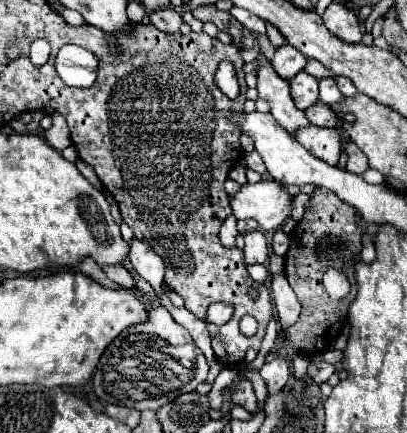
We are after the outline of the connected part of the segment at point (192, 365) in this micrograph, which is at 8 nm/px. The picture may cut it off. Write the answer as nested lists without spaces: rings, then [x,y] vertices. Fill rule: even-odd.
[[[162,305],[150,309],[146,323],[128,327],[102,353],[94,371],[94,393],[112,405],[124,405],[138,411],[160,409],[186,391],[194,391],[208,377],[208,361],[194,345],[190,333],[178,325]]]

